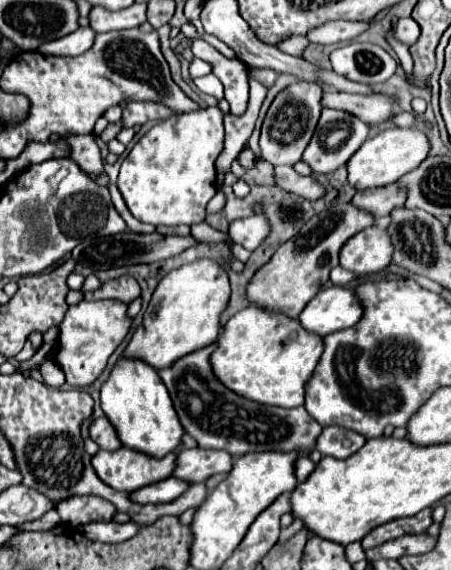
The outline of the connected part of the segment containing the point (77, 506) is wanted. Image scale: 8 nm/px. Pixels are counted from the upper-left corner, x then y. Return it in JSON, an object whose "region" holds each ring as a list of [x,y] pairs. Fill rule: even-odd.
{"region":[[[72,495],[72,499],[64,499],[56,505],[58,515],[62,517],[64,525],[72,525],[72,527],[80,527],[86,523],[94,523],[94,521],[112,521],[116,507],[112,503],[108,503],[106,499],[100,497],[92,497],[92,495]]]}

